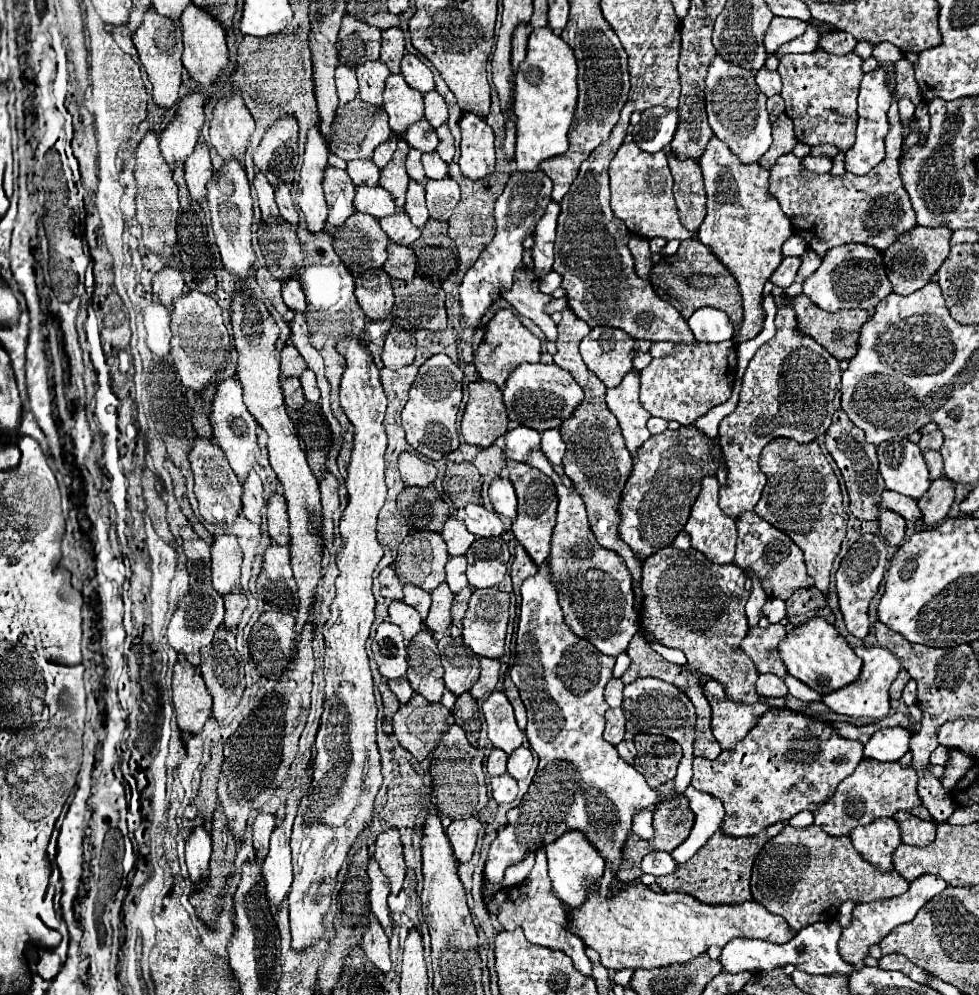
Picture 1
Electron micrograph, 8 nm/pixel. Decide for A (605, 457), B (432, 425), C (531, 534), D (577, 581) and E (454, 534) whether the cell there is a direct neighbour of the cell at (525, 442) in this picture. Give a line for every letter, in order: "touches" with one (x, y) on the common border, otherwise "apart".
A: apart
B: apart
C: touches (514, 460)
D: touches (531, 451)
E: apart

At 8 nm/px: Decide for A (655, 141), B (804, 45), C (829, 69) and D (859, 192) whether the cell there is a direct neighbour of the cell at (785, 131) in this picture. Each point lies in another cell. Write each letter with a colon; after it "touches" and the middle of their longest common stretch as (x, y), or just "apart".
A: apart
B: apart
C: touches (792, 126)
D: touches (779, 157)

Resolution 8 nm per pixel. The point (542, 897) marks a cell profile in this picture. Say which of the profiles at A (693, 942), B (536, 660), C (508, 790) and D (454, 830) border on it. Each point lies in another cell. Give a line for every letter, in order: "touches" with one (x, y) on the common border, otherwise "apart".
A: touches (571, 931)
B: touches (497, 893)
C: apart
D: apart

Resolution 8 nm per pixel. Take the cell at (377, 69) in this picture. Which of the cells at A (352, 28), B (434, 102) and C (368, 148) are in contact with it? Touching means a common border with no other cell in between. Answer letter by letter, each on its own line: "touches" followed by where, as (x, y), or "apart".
A: touches (365, 62)
B: apart
C: touches (368, 102)

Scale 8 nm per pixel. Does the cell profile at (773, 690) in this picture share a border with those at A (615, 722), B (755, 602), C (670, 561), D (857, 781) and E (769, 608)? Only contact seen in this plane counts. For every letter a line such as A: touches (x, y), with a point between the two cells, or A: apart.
A: apart
B: apart
C: touches (755, 688)
D: apart
E: apart

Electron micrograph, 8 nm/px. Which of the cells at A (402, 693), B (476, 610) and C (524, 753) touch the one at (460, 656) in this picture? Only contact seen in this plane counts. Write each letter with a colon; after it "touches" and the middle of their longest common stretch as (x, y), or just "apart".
A: apart
B: touches (469, 647)
C: apart

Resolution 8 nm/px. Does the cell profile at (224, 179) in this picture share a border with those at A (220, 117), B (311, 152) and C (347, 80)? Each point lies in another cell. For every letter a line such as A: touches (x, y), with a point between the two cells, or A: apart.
A: touches (234, 156)
B: apart
C: apart

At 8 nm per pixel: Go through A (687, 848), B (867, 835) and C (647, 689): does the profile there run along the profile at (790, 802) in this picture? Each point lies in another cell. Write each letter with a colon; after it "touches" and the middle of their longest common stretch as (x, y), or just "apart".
A: touches (713, 796)
B: apart
C: touches (692, 771)

